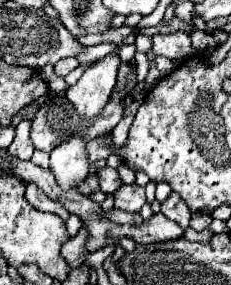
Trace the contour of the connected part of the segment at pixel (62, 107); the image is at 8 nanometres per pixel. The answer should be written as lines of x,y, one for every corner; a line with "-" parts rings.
123,62
121,68
119,68
117,86
115,86
115,90
113,90
113,96
111,96
109,104
105,106
105,112
101,112
101,118
95,118
94,121
83,122
77,114
77,110
73,108
73,104
71,104
65,96
55,96
55,98
47,100
47,102
39,108
39,112
35,114
33,126
31,126
31,140
33,140
33,144
35,144
35,150
51,152
55,146
59,146
61,142
65,142
65,140
69,140
71,136
77,136
77,134
85,140
93,140
93,138
103,136
103,134
107,132
107,124
109,124
109,122
113,122
113,126
117,126
117,122
119,122
121,116
123,116
123,102
121,102
121,98
119,98
119,92
121,92
121,86
125,84
125,80
127,80
127,76
129,76
131,72
135,72
135,70
133,70
127,62

